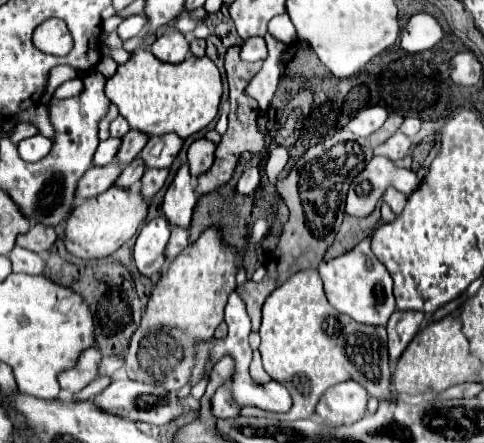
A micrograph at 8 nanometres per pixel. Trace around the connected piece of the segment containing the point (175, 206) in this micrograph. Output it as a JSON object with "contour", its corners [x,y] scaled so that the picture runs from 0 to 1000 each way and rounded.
{"contour":[[[378,370],[370,379],[370,388],[362,393],[362,402],[337,447],[337,483],[349,501],[349,510],[390,515],[403,456],[407,456],[407,442],[403,442],[399,406],[390,397],[386,370]]]}

